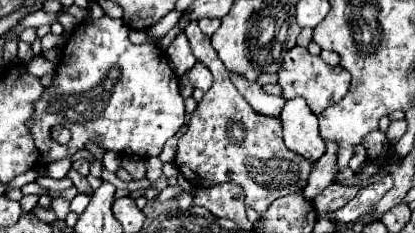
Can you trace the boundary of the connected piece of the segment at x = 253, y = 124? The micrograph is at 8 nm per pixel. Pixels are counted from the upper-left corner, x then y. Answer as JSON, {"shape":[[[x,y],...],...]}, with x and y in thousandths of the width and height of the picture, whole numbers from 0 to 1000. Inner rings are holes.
{"shape":[[[455,90],[446,150],[455,159],[475,262],[513,313],[513,365],[475,442],[451,571],[431,597],[422,708],[470,803],[513,803],[542,777],[576,785],[590,811],[590,888],[634,923],[663,854],[716,828],[740,794],[754,700],[687,631],[672,502],[624,494],[600,459],[590,416],[557,356],[552,305],[537,288],[523,219],[508,202],[504,159],[480,124],[475,90]]]}

